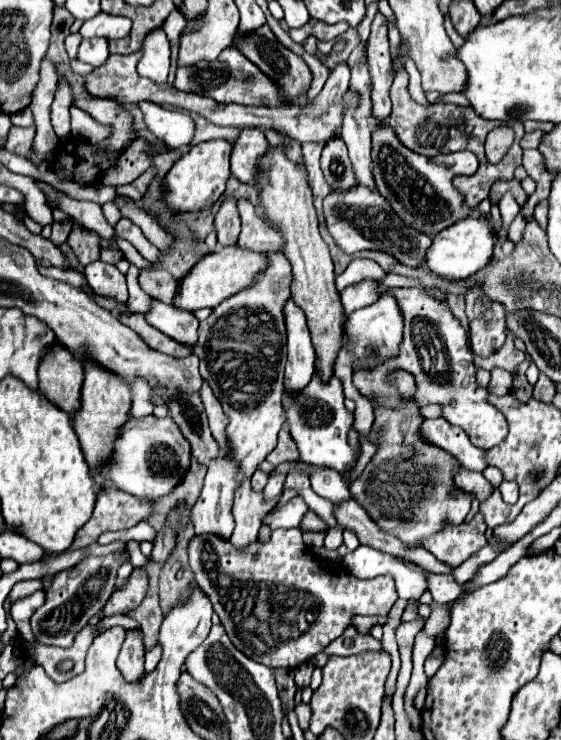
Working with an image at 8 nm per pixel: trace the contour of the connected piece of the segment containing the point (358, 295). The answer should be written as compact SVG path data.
M361 280L357 284L347 286L341 292L343 308L347 314L351 314L353 310L379 300L379 296L385 296L385 294L395 296L405 320L403 344L399 346L399 356L395 356L395 360L387 360L387 364L379 364L379 368L357 368L353 372L353 384L367 398L383 398L391 404L397 404L401 396L395 392L393 386L387 384L387 372L397 368L407 370L417 380L415 400L421 406L435 404L435 402L445 404L443 418L463 428L469 440L477 448L487 450L497 446L503 440L503 436L507 436L507 420L503 420L503 414L487 402L487 390L479 388L475 382L473 356L467 348L467 336L459 320L451 314L451 310L445 304L421 292L419 288L387 288L383 292L379 288L381 288L379 280Z

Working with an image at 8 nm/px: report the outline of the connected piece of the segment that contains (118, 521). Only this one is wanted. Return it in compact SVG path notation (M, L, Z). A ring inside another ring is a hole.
M103 486L97 492L91 520L83 524L83 528L77 532L69 550L79 550L97 542L97 538L107 530L131 528L137 522L145 520L149 512L151 512L151 502L139 500L113 486Z

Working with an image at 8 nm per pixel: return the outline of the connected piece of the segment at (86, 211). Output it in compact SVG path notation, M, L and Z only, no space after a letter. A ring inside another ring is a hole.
M36 181L37 188L43 190L45 196L53 198L57 202L57 208L63 210L65 214L69 214L75 222L83 224L89 230L99 232L103 238L111 238L113 236L113 226L109 226L109 222L105 220L103 212L101 212L101 204L97 202L81 202L81 200L73 200L71 196L63 194L59 188Z

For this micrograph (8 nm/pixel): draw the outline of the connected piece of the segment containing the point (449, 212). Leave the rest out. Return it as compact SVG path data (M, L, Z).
M375 124L371 132L373 148L373 178L377 184L379 194L391 204L391 208L397 212L397 216L411 228L435 236L435 232L441 232L443 228L455 224L457 220L465 218L469 214L469 208L463 204L463 196L453 188L451 178L457 174L473 174L477 164L477 156L473 152L461 150L453 152L453 164L437 164L429 160L427 156L419 156L417 152L411 152L407 146L399 144L399 138L395 136L395 130L389 124Z

